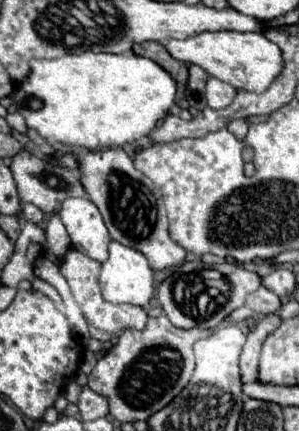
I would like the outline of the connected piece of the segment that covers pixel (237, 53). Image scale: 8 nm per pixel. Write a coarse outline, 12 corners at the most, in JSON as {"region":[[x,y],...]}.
{"region":[[259,32],[171,38],[167,52],[237,90],[263,92],[281,72]]}

